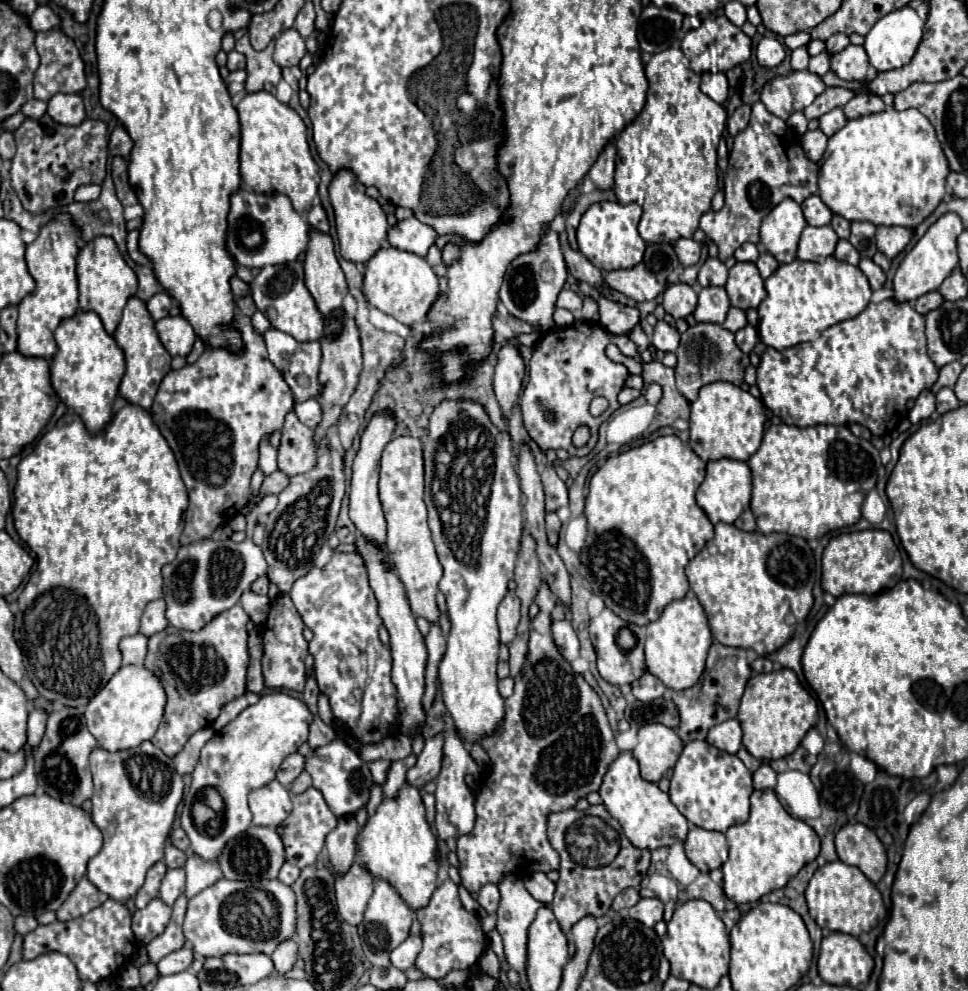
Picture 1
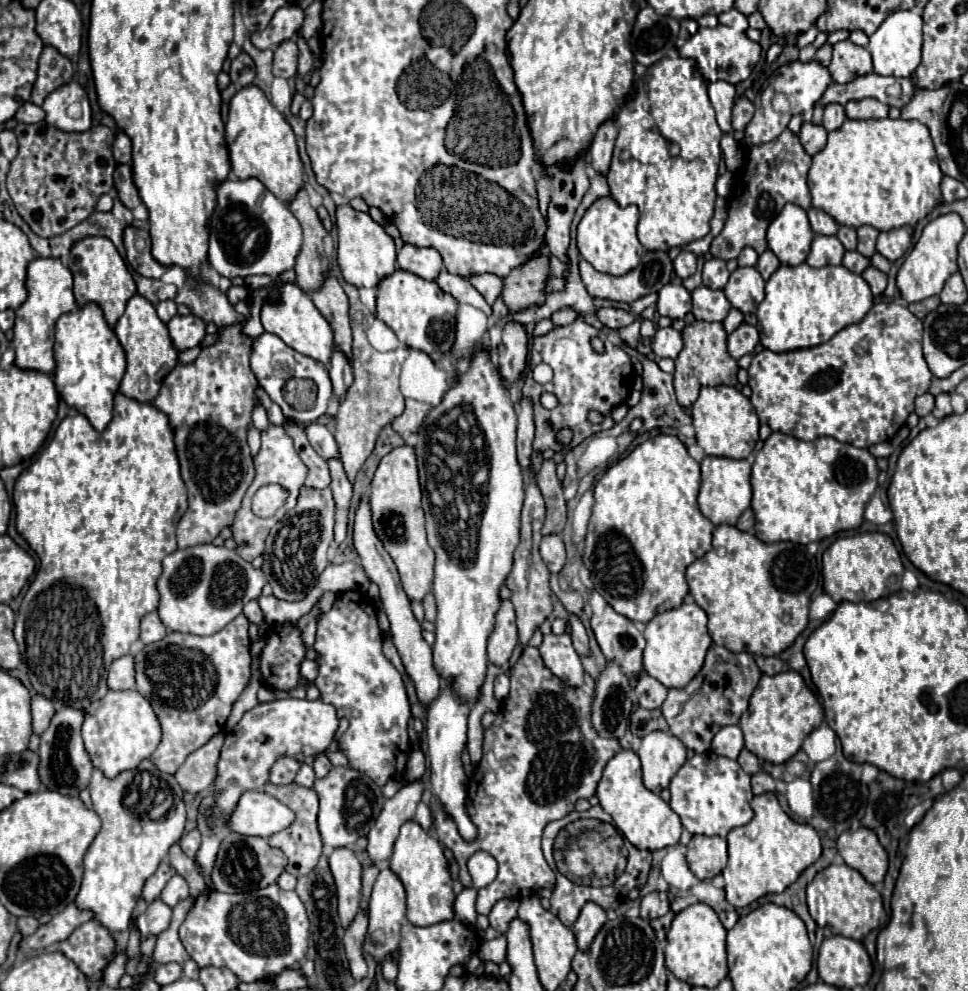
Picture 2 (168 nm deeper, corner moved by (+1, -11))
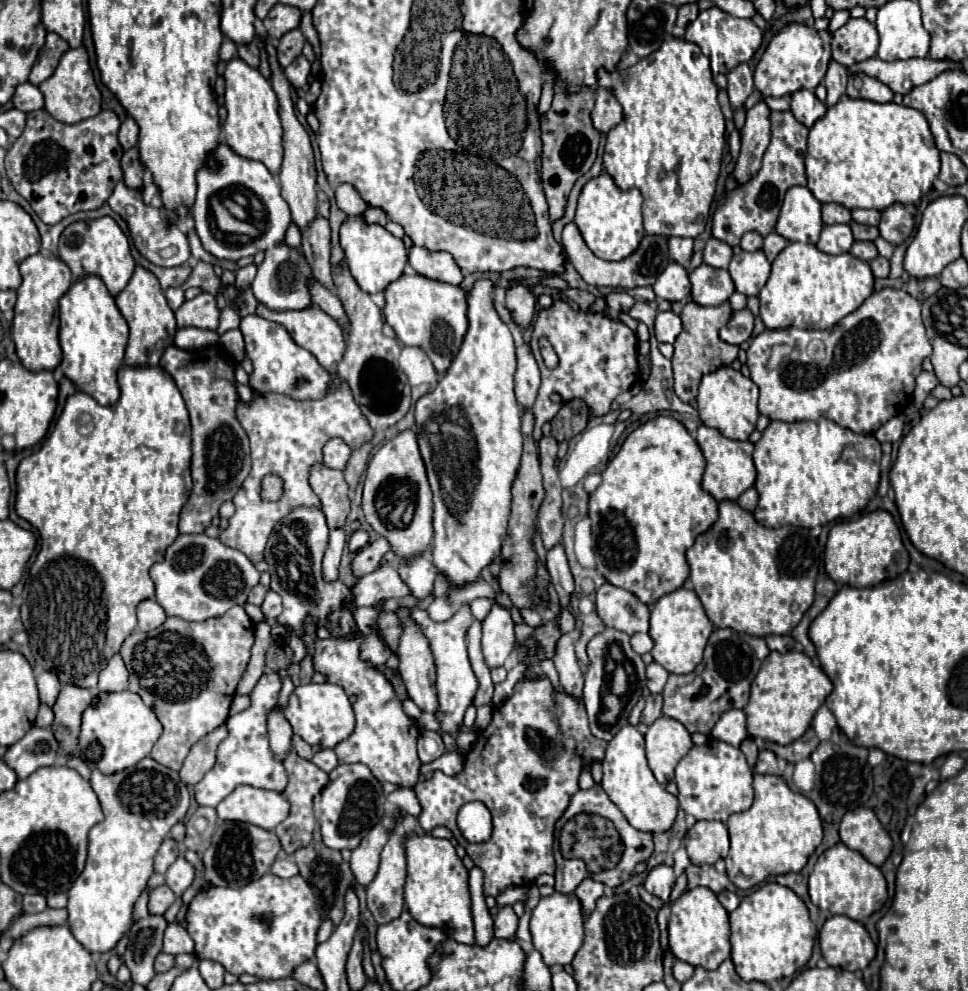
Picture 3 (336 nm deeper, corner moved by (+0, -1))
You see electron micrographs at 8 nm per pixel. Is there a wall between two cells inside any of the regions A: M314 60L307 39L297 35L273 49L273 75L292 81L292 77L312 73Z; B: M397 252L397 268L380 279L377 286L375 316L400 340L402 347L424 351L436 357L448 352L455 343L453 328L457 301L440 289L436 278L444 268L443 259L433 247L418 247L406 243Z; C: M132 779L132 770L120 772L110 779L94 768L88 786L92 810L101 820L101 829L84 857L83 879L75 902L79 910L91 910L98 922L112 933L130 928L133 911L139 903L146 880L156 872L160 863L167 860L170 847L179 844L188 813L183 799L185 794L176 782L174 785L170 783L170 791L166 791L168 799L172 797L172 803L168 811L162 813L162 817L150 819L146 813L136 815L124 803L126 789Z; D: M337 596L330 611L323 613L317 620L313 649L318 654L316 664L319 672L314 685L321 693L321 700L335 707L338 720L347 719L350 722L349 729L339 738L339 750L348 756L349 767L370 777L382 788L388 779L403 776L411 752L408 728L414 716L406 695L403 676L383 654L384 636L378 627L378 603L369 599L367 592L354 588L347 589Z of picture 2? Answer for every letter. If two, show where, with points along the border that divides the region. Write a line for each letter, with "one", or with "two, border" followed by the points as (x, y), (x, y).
A: two, border (295, 38), (298, 50), (296, 69), (298, 76)
B: two, border (398, 267), (414, 272), (428, 280), (435, 280)
C: one
D: one

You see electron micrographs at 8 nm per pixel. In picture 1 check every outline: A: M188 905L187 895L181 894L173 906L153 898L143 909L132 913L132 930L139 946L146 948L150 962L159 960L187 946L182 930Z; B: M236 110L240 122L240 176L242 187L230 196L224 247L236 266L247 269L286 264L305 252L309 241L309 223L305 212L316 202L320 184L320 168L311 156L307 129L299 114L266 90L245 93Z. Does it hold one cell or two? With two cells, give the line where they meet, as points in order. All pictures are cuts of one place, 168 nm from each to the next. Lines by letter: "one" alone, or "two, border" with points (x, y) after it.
A: two, border (172, 906), (169, 921), (163, 931), (144, 946)
B: two, border (242, 187), (250, 187), (263, 193), (283, 193), (292, 207), (304, 214)

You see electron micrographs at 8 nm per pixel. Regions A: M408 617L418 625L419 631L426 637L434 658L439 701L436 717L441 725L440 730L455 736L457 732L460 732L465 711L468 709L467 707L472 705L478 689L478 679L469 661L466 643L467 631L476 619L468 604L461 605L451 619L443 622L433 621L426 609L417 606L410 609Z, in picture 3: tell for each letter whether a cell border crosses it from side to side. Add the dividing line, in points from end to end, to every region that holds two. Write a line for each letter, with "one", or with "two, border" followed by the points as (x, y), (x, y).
A: one

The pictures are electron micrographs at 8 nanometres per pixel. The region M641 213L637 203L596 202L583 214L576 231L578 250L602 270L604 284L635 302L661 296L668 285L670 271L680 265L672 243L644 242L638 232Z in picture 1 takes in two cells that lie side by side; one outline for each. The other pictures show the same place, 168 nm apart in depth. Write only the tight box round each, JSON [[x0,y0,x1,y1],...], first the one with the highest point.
[[577,201,646,271],[602,243,678,302]]

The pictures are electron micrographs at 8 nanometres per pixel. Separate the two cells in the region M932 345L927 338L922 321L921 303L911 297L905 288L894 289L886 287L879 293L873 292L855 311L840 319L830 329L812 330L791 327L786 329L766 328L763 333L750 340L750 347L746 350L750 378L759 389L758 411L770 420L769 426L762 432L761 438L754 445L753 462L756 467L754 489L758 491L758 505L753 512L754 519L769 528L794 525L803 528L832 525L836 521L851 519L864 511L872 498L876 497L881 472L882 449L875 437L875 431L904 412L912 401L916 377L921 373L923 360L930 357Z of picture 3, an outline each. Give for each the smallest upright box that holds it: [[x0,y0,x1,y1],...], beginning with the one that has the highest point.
[[746,287,932,434],[751,419,882,528]]

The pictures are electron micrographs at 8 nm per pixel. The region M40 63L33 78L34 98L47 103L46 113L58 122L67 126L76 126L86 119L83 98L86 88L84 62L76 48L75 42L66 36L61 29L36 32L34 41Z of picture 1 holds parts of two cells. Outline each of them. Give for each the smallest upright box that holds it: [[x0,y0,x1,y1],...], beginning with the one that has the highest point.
[[33,29,87,102],[46,92,86,126]]

